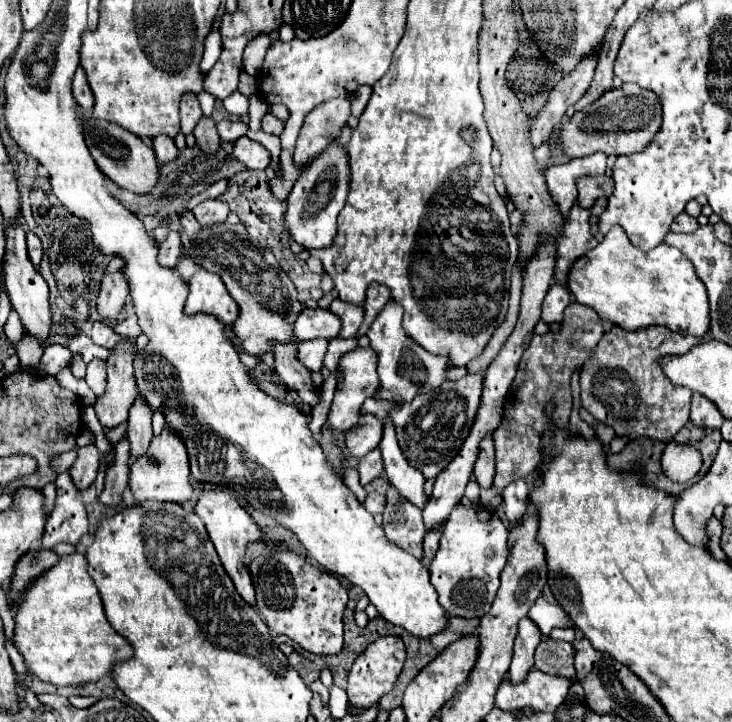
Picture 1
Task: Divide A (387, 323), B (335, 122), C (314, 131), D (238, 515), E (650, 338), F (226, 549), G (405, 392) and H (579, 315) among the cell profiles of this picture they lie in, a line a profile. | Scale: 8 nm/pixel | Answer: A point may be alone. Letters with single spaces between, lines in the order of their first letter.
A G
B C
D F
E
H

